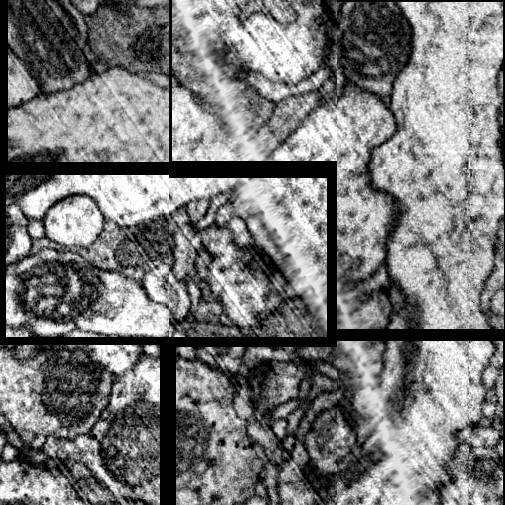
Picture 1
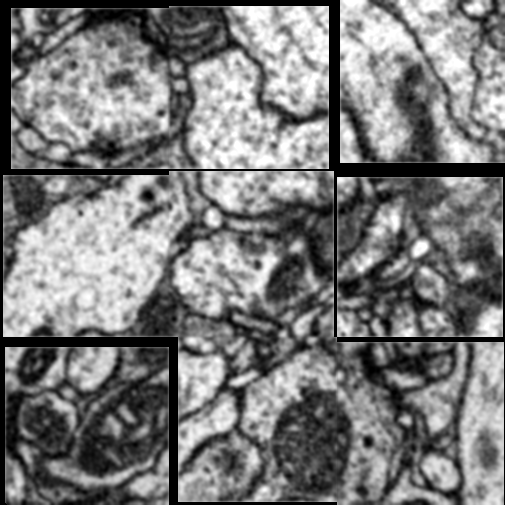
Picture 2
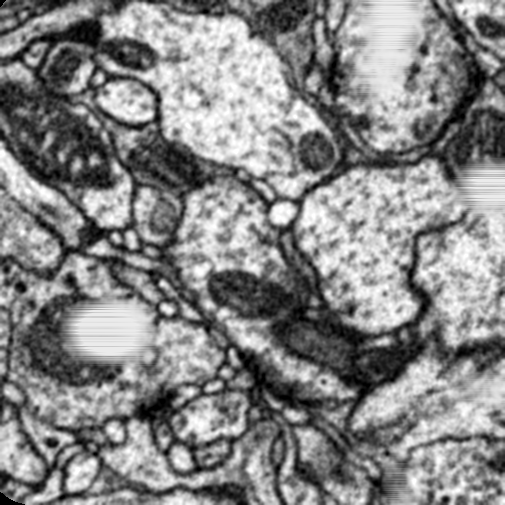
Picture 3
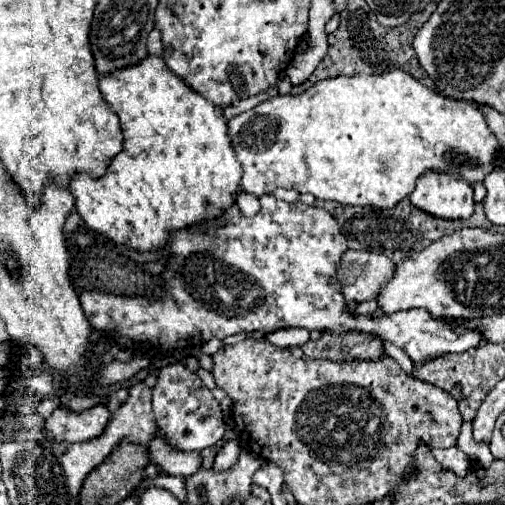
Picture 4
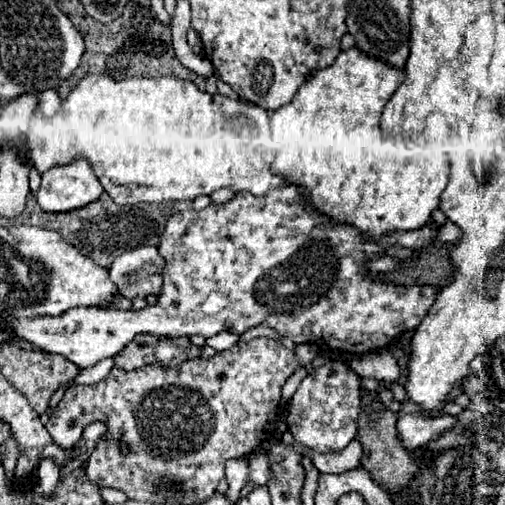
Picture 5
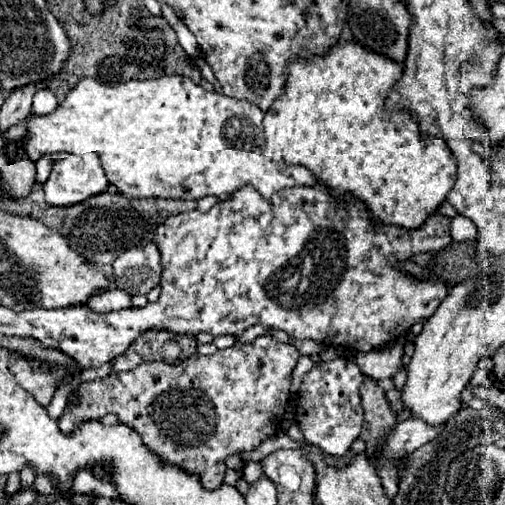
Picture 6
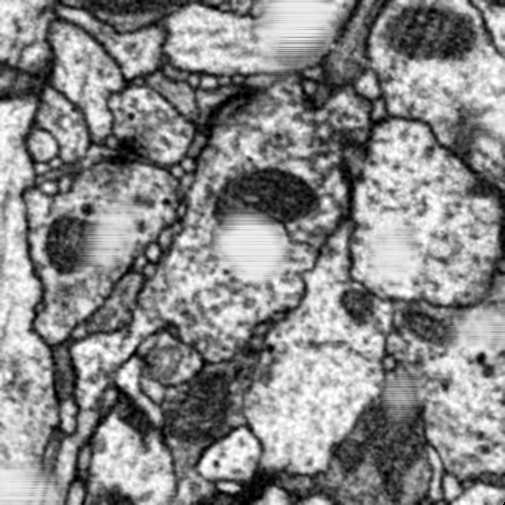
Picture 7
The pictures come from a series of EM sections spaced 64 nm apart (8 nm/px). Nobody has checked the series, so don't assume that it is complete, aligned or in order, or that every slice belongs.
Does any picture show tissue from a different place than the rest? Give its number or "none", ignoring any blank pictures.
none

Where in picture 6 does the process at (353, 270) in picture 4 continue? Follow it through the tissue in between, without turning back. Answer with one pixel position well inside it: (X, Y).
(138, 272)

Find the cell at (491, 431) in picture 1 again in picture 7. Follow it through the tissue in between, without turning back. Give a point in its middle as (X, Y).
(139, 53)

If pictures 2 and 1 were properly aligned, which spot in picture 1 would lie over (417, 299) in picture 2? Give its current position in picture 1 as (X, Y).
(345, 407)

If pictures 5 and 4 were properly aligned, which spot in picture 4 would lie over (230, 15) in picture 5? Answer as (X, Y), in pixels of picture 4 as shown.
(268, 15)

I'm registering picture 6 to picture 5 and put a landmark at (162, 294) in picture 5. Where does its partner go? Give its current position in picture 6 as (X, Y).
(168, 293)

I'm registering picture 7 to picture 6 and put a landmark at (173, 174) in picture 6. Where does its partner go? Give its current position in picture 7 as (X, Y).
(277, 370)

